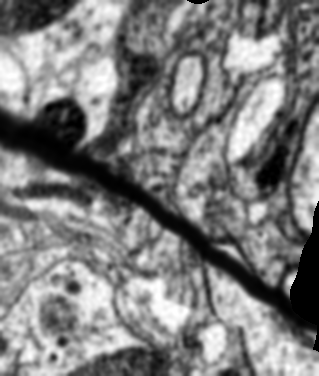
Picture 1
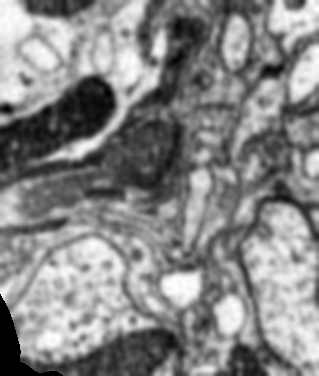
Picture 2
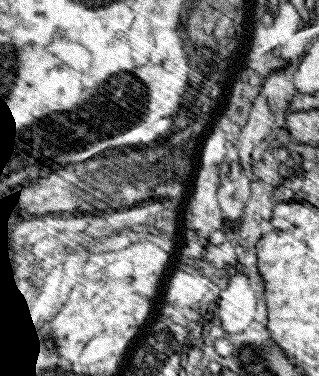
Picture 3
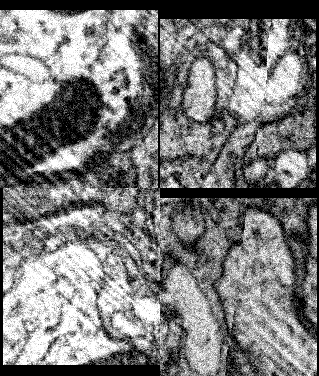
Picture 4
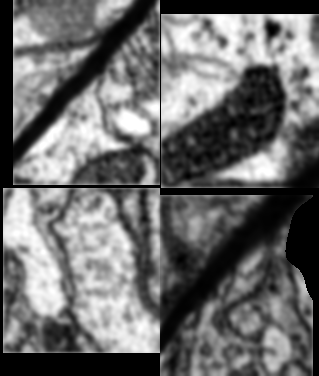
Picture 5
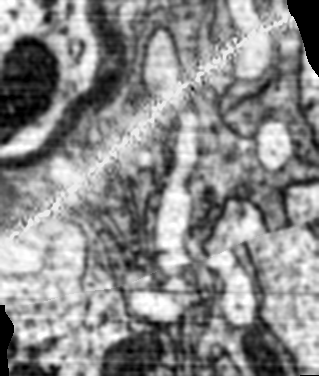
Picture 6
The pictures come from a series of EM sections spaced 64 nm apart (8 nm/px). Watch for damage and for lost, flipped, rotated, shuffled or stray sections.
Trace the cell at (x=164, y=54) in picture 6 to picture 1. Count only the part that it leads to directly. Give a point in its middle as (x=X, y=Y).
(x=188, y=77)

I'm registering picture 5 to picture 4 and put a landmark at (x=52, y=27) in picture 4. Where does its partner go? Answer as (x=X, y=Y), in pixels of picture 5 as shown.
(x=236, y=25)

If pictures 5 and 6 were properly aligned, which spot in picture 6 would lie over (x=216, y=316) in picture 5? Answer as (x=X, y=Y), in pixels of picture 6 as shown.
(x=216, y=118)

